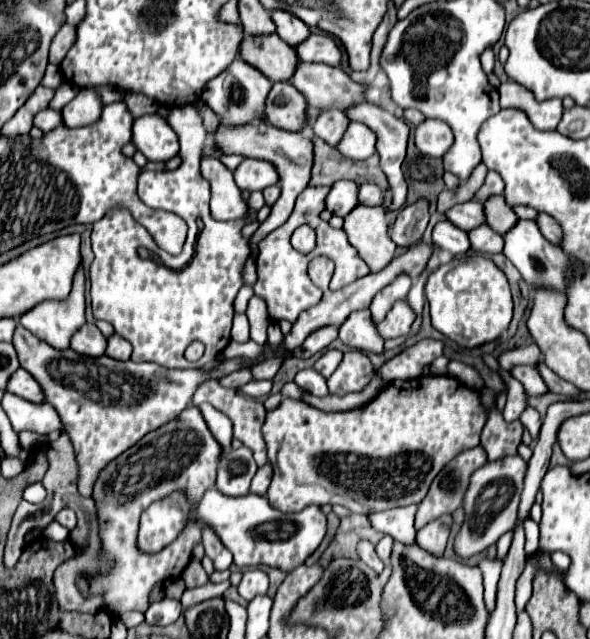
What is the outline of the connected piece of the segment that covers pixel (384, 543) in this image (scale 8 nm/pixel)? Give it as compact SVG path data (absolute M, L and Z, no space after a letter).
M385 535L385 537L383 537L383 539L379 541L379 543L377 543L377 555L381 557L381 561L383 561L383 563L387 563L387 561L391 559L391 551L393 551L393 543L395 543L395 541L391 539L391 535L389 535L389 537Z

